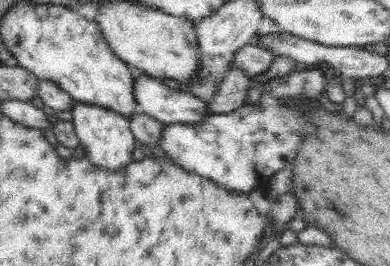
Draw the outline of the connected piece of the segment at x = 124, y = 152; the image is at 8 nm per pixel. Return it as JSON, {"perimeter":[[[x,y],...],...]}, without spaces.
{"perimeter":[[[75,101],[71,103],[69,110],[75,136],[85,153],[84,158],[110,172],[119,170],[129,163],[132,158],[134,137],[129,129],[128,118],[111,109]]]}

